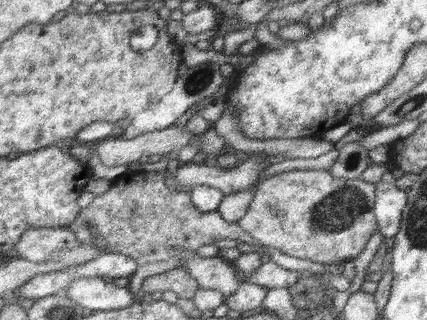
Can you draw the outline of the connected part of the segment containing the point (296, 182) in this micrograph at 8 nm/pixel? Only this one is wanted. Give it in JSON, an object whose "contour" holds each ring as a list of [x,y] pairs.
{"contour":[[[292,170],[274,175],[269,179],[264,179],[256,185],[254,189],[253,201],[249,203],[246,214],[237,222],[241,229],[244,229],[253,239],[259,241],[263,245],[269,245],[279,249],[281,252],[291,255],[291,257],[299,257],[301,259],[309,259],[309,261],[323,264],[343,263],[343,259],[355,259],[367,245],[367,241],[371,239],[371,235],[377,231],[378,225],[375,225],[375,217],[373,210],[376,204],[376,184],[363,181],[362,179],[343,179],[335,177],[329,170]]]}

